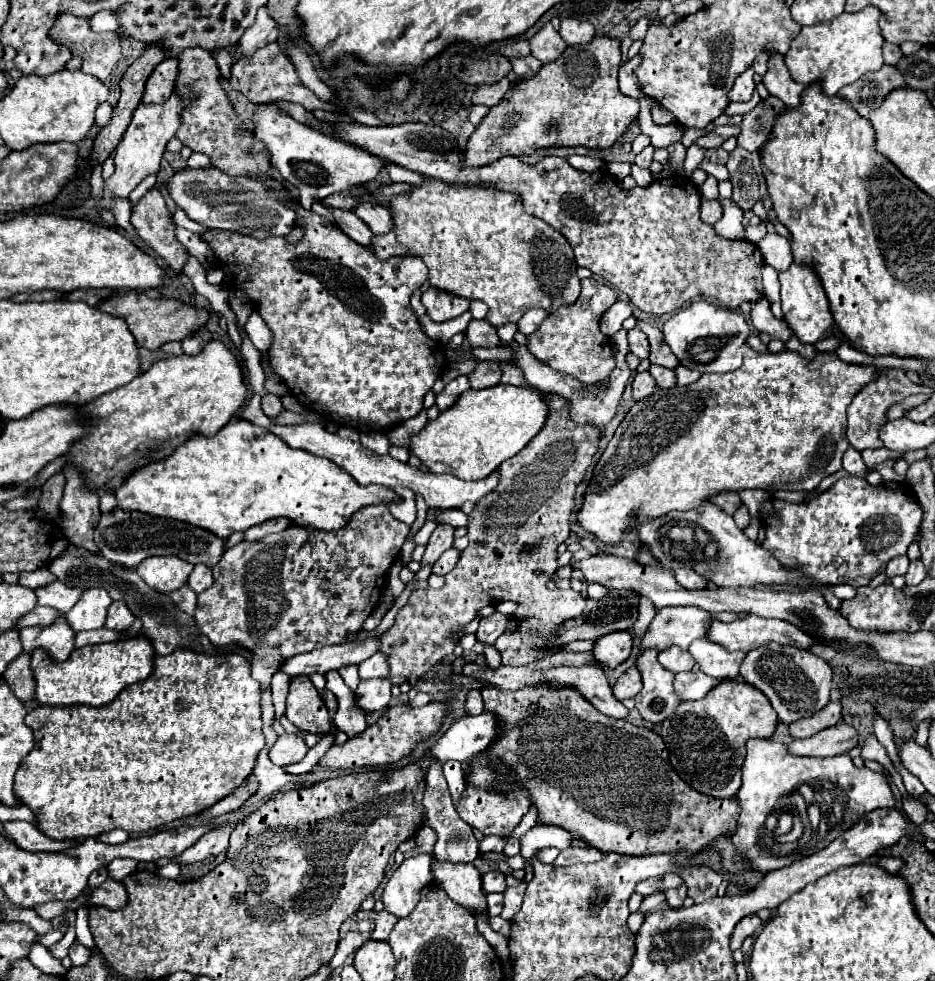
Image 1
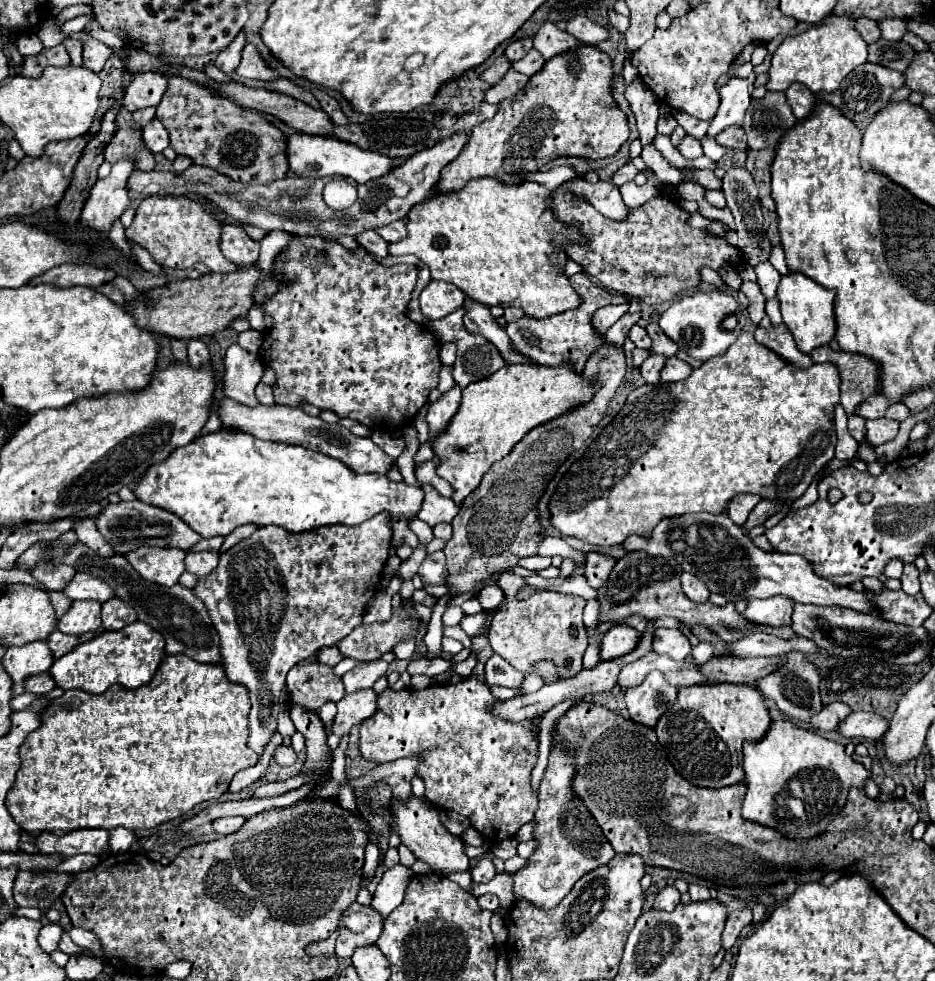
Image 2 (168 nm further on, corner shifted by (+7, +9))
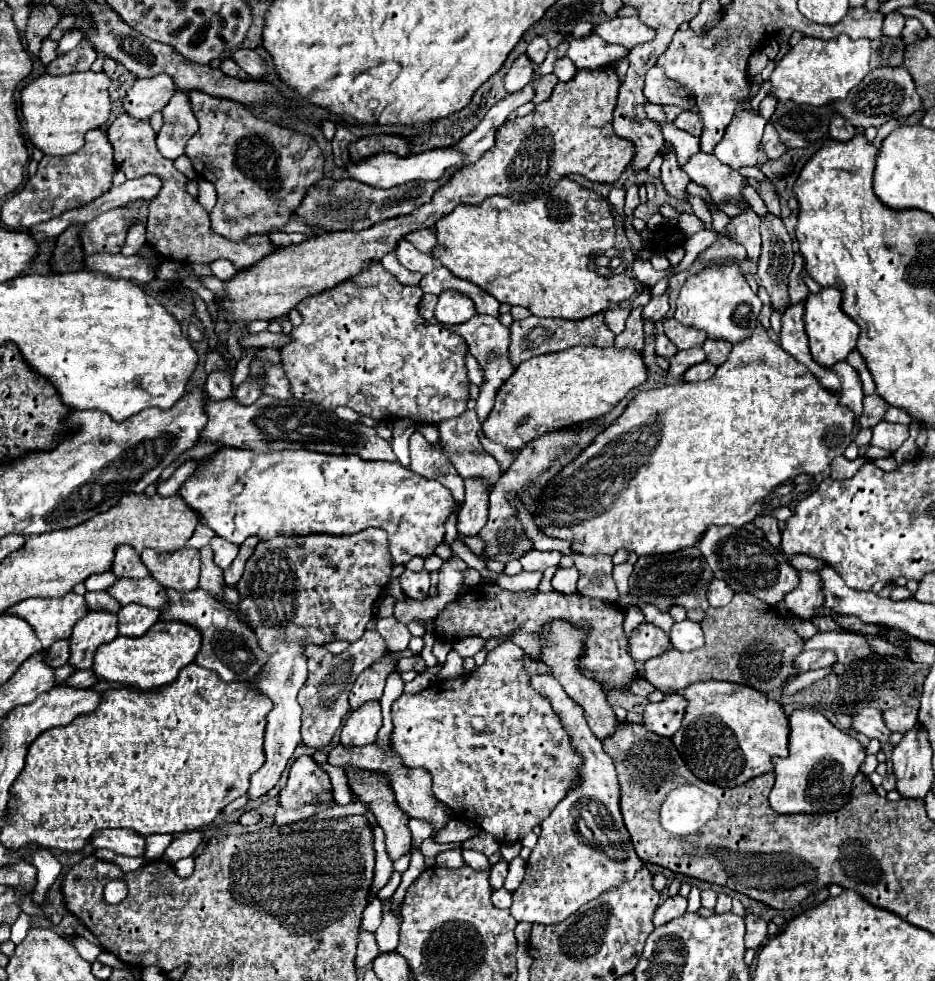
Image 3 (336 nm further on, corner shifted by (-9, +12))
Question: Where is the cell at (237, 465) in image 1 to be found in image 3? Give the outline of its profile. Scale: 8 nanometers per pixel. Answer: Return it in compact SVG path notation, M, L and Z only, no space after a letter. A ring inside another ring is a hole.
M224 448L218 450L212 460L208 460L206 464L202 464L194 476L190 476L182 488L180 488L182 498L188 502L190 508L198 510L202 514L204 524L208 524L216 536L226 538L232 544L242 544L248 536L258 536L262 542L270 540L274 536L306 536L306 534L336 534L336 536L344 536L344 534L356 534L360 530L366 528L382 528L388 532L388 550L390 550L390 560L392 566L398 564L406 564L410 558L420 556L420 558L428 558L434 554L434 550L442 544L444 540L444 524L448 520L450 514L454 514L458 510L458 502L454 500L454 496L450 494L450 490L446 486L442 486L438 480L428 480L416 472L412 472L410 468L404 468L400 462L368 462L368 460L360 460L360 456L330 456L330 454L318 454L318 452L308 452L308 450L284 450L284 452L272 452L272 454L256 454L252 450L238 450L238 448Z

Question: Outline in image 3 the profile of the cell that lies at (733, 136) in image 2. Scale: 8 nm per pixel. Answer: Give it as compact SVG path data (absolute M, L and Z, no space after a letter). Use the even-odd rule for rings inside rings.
M766 124L766 130L764 130L764 138L762 138L762 146L764 146L764 152L768 158L776 160L780 158L788 148L784 148L784 144L780 144L780 138L778 138L778 132L776 128L772 128L772 124Z

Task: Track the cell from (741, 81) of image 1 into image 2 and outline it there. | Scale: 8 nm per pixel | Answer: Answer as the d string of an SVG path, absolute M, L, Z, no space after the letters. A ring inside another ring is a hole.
M732 77L722 89L720 89L720 109L716 117L712 119L712 125L708 127L708 137L714 137L722 129L730 125L742 125L744 113L750 105L750 93L748 93L748 81L742 77Z

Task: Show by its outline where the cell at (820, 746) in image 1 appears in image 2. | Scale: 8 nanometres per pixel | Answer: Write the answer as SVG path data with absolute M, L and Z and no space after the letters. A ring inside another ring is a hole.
M850 713L838 727L836 733L842 737L870 737L870 739L880 739L884 731L888 729L888 723L876 715L876 713Z

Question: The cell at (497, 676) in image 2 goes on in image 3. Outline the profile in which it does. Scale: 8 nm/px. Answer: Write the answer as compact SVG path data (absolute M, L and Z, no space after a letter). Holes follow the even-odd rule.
M532 676L530 682L534 690L550 698L552 708L572 738L572 746L584 756L580 788L568 792L568 796L542 822L542 832L526 864L524 882L512 894L514 902L510 906L510 914L518 922L548 926L566 920L580 906L612 888L618 888L624 880L632 880L644 864L636 856L630 834L624 826L620 812L620 784L612 758L588 728L582 708L564 692L556 678Z

